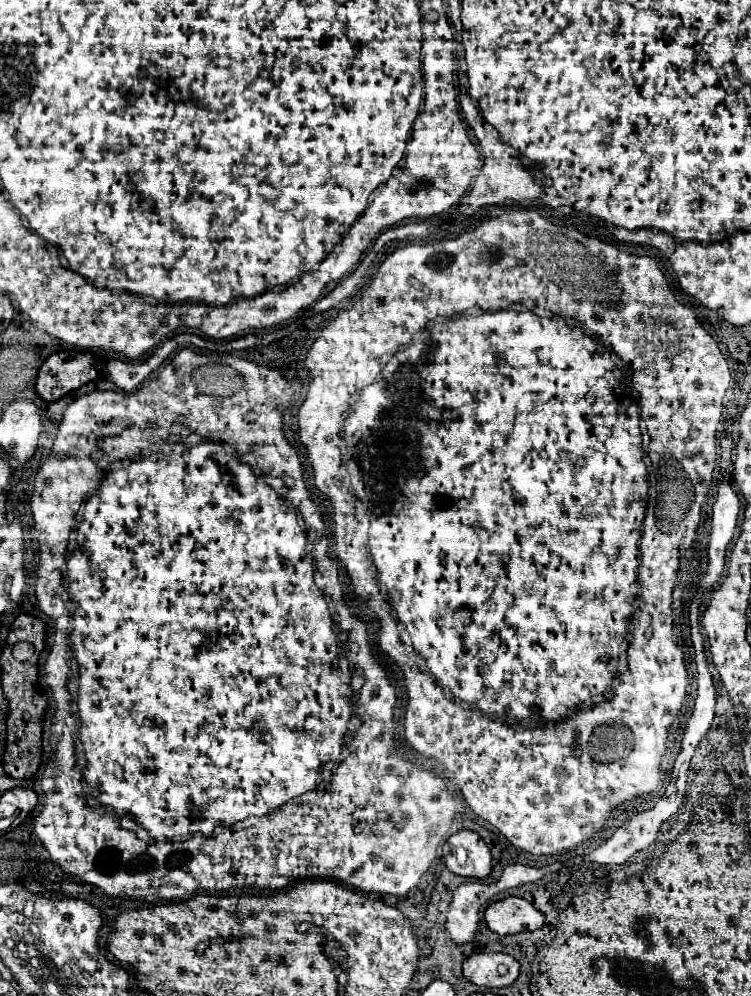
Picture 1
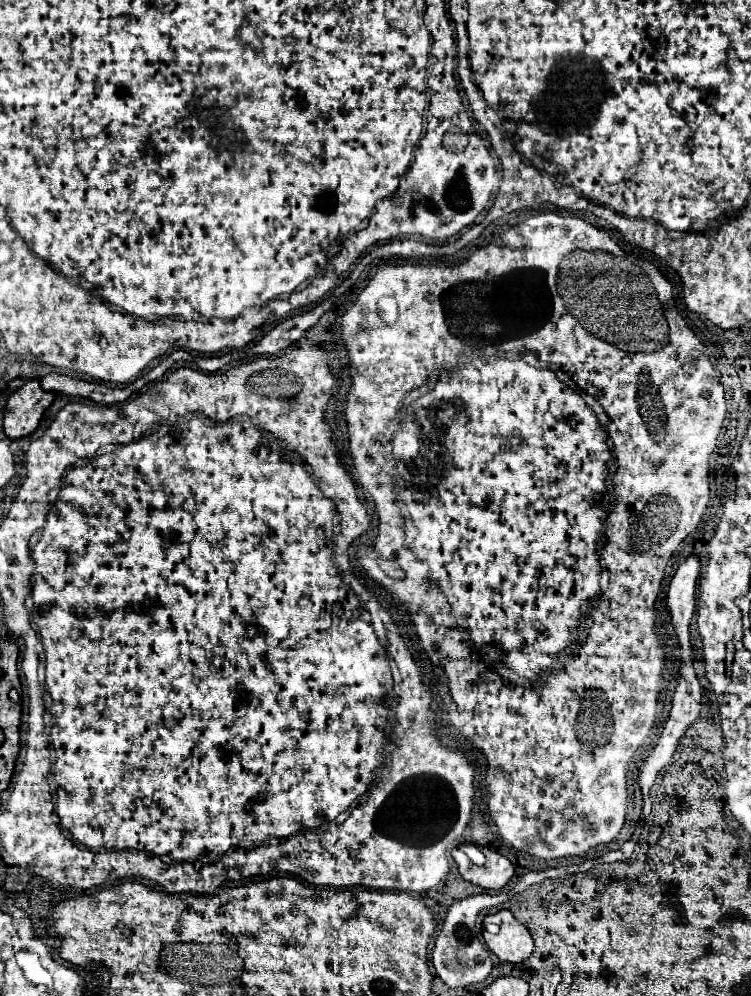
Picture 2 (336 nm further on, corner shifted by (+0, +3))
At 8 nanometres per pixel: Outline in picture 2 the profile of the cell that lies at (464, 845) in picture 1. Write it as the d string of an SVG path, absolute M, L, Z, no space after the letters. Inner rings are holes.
M458 848L452 850L452 856L454 856L456 864L458 864L460 876L464 880L476 884L476 886L486 888L486 890L504 888L510 882L510 878L514 876L514 864L506 856L502 856L502 854L498 854L498 852L490 850L490 848L480 848L480 850L488 860L486 866L482 866L482 868L474 866L470 862L470 858L462 850L458 850Z

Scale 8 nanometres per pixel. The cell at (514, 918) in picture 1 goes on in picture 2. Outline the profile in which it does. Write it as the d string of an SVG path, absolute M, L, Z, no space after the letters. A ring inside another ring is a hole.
M500 910L484 918L482 930L484 942L500 962L522 964L534 952L534 940L530 932L512 916L510 910Z

